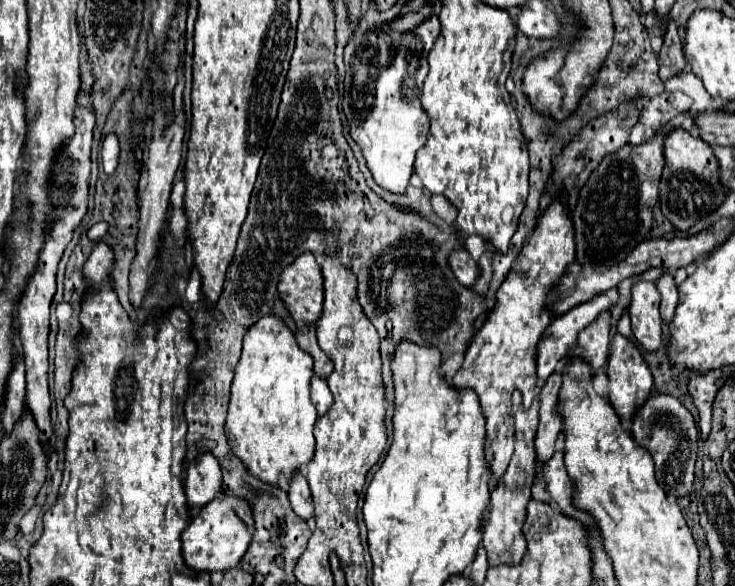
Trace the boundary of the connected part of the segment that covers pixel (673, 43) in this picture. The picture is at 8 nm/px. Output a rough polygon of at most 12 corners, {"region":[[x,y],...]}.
{"region":[[670,21],[658,53],[662,81],[686,65],[678,27]]}

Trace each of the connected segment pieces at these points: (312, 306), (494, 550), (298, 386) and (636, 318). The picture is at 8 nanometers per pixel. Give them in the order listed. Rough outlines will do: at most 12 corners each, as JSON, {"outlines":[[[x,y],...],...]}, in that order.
{"outlines":[[[312,253],[280,275],[278,293],[294,321],[322,315],[324,279]],[[538,395],[518,399],[516,449],[492,485],[482,545],[490,565],[520,563],[536,477]],[[276,315],[242,345],[226,435],[250,473],[290,479],[314,455],[312,359]],[[654,283],[632,287],[632,333],[648,353],[662,347]]]}

